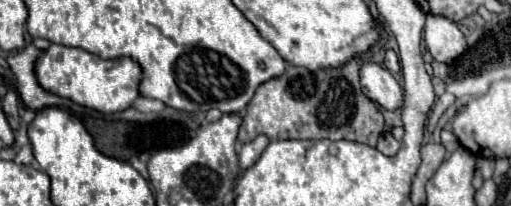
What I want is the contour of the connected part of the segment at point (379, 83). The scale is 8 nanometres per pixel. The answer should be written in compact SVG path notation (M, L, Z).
M365 63L361 67L361 87L371 101L377 101L387 111L395 111L403 105L399 81L377 63Z

